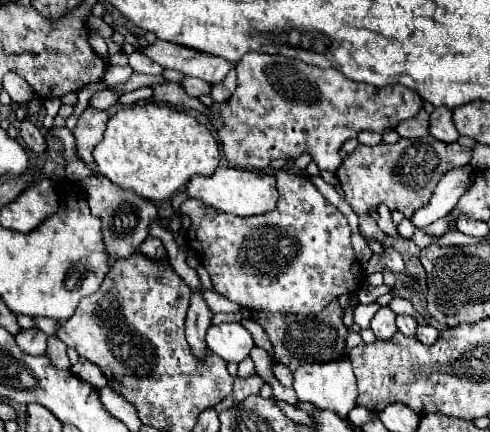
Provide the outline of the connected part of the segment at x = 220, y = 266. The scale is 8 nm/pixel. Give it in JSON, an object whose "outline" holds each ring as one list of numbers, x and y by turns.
{"outline":[[280,170,276,174,276,184,280,194,276,208,250,218,212,214,212,210,204,210,200,202,186,200,180,206,180,212,192,218,186,242,200,256,200,262,208,270,216,292,224,298,234,300,250,310,268,310,280,314,318,314,332,298,358,290,360,264,350,246,350,226,346,216,336,206,332,206,306,176,292,174,290,170]]}

